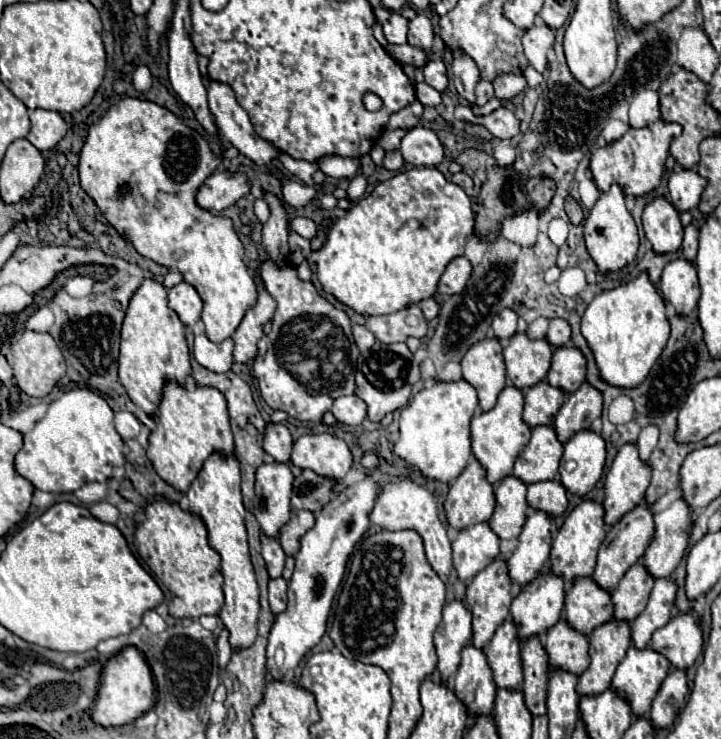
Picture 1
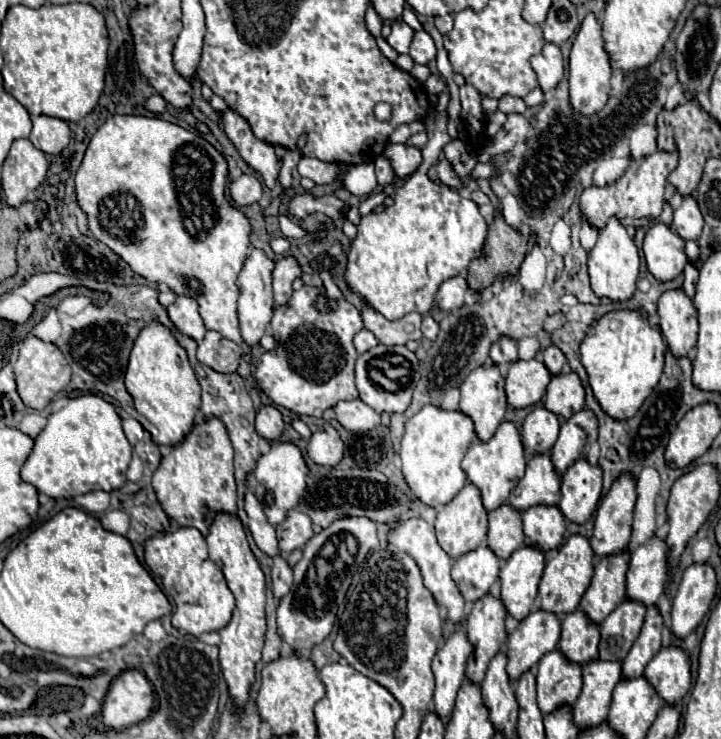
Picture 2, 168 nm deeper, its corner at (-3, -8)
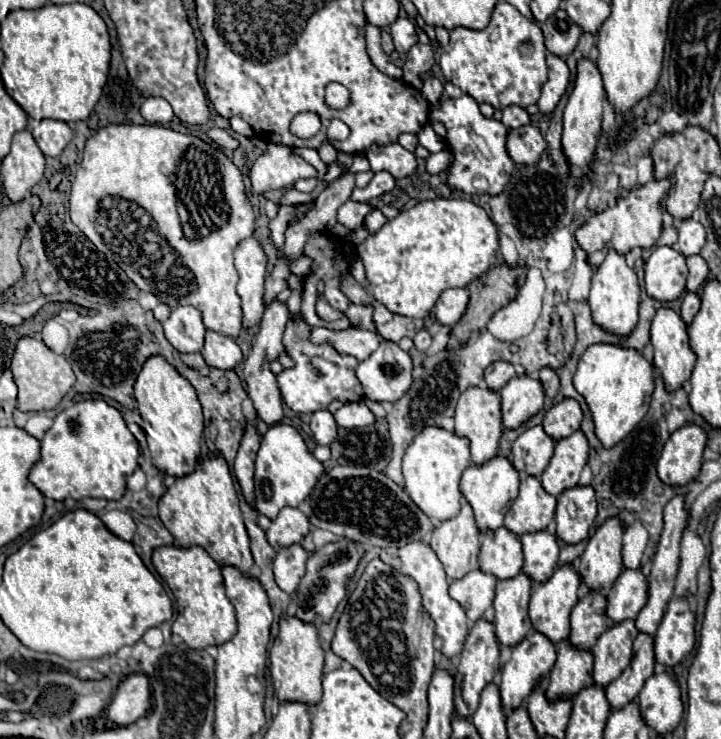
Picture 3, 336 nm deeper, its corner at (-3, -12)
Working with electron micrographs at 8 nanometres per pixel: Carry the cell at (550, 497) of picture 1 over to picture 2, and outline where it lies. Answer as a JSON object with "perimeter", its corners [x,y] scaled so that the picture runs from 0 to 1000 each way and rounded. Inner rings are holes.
{"perimeter":[[[742,685],[725,693],[725,717],[734,728],[734,739],[761,747],[781,733],[784,701],[773,685]]]}

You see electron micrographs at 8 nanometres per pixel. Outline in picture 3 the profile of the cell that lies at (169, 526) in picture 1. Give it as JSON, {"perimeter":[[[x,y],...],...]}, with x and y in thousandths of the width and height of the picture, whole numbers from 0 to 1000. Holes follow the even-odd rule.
{"perimeter":[[[223,739],[212,744],[209,758],[245,815],[240,858],[248,858],[262,877],[284,877],[290,871],[304,874],[329,855],[326,823],[312,806],[307,766],[279,739]]]}

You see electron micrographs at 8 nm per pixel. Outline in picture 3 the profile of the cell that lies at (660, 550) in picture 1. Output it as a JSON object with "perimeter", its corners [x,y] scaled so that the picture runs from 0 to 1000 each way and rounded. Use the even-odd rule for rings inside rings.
{"perimeter":[[[870,769],[859,777],[853,790],[839,801],[842,834],[850,842],[881,836],[892,817],[897,817],[897,779],[889,769]]]}

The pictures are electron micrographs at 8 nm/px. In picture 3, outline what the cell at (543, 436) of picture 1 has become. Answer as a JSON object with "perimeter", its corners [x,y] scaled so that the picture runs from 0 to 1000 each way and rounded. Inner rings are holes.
{"perimeter":[[[728,644],[720,671],[700,698],[700,714],[714,723],[756,717],[770,698],[770,682],[773,674],[756,666],[745,644]]]}

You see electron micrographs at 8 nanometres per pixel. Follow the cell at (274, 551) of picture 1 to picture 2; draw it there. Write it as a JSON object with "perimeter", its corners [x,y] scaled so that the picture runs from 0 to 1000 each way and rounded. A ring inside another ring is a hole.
{"perimeter":[[[345,652],[340,658],[340,693],[345,698],[345,717],[348,717],[348,725],[354,731],[354,736],[370,747],[373,752],[384,752],[387,750],[387,742],[384,742],[384,728],[381,728],[381,714],[370,706],[368,696],[365,696],[365,687],[362,682],[356,679],[351,663],[345,660]]]}

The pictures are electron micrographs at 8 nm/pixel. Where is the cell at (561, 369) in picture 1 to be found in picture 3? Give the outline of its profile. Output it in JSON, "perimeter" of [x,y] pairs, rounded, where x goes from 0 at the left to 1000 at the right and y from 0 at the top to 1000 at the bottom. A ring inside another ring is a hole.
{"perimeter":[[[781,539],[764,555],[759,555],[753,579],[770,595],[784,593],[784,590],[792,590],[798,582],[803,582],[806,566],[809,566],[809,558],[803,544],[795,539]]]}

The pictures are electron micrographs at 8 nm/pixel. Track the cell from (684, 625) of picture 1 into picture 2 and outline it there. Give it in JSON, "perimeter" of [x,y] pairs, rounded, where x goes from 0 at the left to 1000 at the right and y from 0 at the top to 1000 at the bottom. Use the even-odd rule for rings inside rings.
{"perimeter":[[[922,877],[897,899],[897,923],[922,947],[922,953],[939,953],[958,928],[956,890],[945,877]]]}

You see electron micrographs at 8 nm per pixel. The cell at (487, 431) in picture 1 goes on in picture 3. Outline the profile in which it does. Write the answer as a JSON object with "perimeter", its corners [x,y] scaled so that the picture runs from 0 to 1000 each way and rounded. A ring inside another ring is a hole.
{"perimeter":[[[689,614],[689,617],[684,617],[681,622],[675,622],[667,631],[653,628],[642,639],[639,666],[642,666],[642,671],[648,674],[648,679],[653,682],[656,693],[659,693],[659,706],[662,706],[664,717],[667,720],[687,717],[687,714],[698,712],[698,701],[703,696],[703,687],[712,682],[712,677],[714,677],[714,671],[720,666],[720,639],[709,628],[709,622]]]}

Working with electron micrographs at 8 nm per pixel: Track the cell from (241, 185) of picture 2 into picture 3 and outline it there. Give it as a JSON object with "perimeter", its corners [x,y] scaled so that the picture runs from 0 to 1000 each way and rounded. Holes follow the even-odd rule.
{"perimeter":[[[373,195],[373,203],[348,225],[348,263],[390,257],[415,241],[440,241],[440,230],[420,214],[404,208],[401,198]]]}

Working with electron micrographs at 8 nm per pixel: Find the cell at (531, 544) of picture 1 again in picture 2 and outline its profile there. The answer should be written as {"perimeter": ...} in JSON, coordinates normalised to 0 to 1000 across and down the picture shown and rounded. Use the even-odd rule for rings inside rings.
{"perimeter":[[[725,739],[712,747],[692,774],[695,815],[706,834],[728,839],[745,809],[745,790],[756,769],[756,752],[745,742]]]}

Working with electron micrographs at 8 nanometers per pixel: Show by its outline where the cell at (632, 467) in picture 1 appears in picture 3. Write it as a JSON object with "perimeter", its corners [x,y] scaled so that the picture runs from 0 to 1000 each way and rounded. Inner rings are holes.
{"perimeter":[[[847,698],[847,704],[839,704],[817,728],[817,736],[806,752],[803,777],[820,798],[845,798],[861,777],[864,717],[867,714],[859,709],[859,701]]]}

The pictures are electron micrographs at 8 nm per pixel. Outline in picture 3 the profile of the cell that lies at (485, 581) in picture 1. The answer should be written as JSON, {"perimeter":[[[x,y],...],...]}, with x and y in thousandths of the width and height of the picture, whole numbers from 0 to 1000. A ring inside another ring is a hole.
{"perimeter":[[[667,836],[650,853],[650,861],[645,866],[645,877],[639,885],[639,896],[637,896],[637,912],[642,915],[639,945],[631,947],[631,961],[637,969],[645,969],[645,972],[656,969],[656,963],[664,955],[664,939],[684,920],[684,912],[689,904],[692,904],[692,866],[687,866],[687,847],[684,842]]]}

